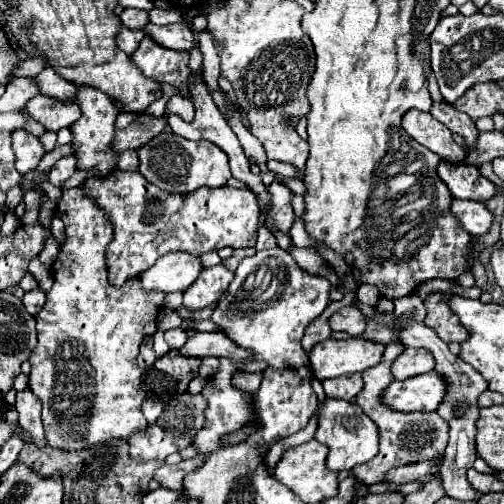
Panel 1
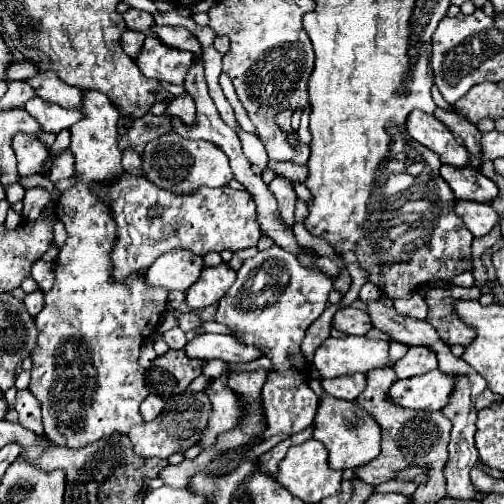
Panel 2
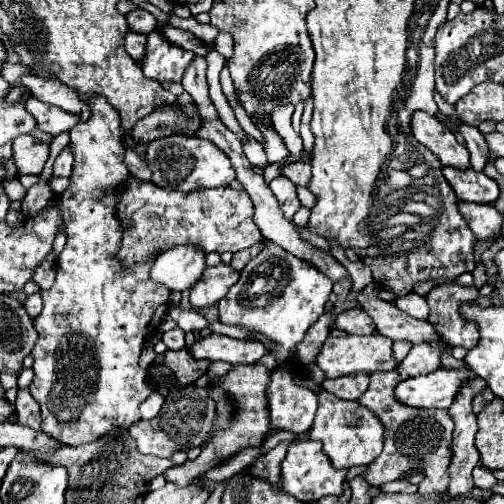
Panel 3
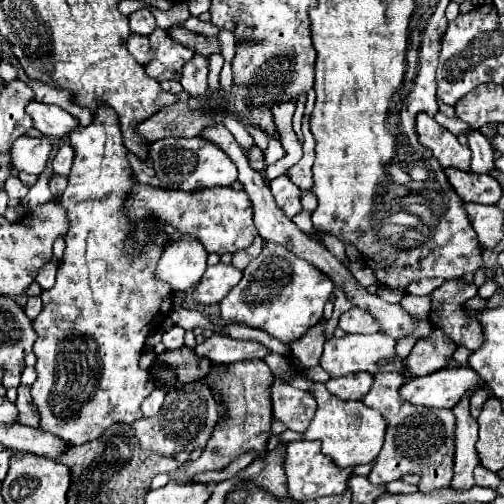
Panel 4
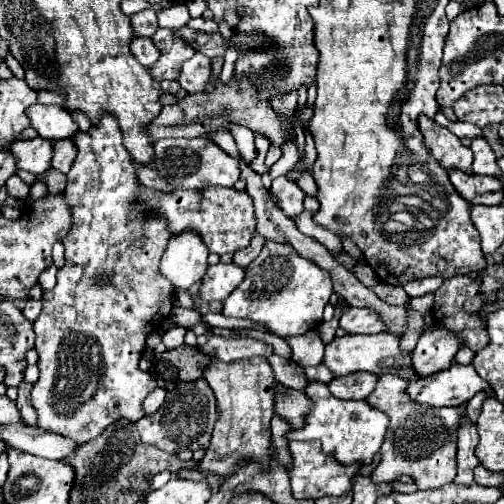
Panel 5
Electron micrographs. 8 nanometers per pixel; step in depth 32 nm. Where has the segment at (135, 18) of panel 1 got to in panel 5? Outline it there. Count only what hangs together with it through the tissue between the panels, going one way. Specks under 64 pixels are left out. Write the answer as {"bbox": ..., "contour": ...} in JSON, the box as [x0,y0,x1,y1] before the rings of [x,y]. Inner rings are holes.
{"bbox":[130,10,158,36],"contour":[[[142,10],[130,16],[132,30],[136,36],[152,36],[158,28],[156,24],[156,12],[154,10]]]}

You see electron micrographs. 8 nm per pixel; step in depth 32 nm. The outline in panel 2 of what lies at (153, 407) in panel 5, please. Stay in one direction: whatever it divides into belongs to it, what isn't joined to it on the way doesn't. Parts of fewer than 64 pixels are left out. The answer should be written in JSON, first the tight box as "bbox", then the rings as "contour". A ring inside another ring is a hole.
{"bbox":[140,396,164,420],"contour":[[[148,396],[148,398],[142,402],[140,412],[142,412],[142,416],[144,416],[146,420],[154,420],[154,418],[162,412],[162,408],[164,408],[164,402],[162,402],[160,396]]]}

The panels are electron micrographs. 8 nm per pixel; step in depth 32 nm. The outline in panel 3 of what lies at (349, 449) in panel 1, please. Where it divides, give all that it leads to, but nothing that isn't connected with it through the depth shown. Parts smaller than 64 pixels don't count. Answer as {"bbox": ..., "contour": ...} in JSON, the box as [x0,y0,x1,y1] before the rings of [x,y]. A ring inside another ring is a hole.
{"bbox":[310,390,384,468],"contour":[[[326,390],[318,394],[318,412],[314,424],[310,428],[310,438],[318,438],[324,444],[324,452],[328,454],[334,468],[352,468],[366,466],[382,452],[382,434],[384,428],[368,408],[358,402],[340,400]]]}

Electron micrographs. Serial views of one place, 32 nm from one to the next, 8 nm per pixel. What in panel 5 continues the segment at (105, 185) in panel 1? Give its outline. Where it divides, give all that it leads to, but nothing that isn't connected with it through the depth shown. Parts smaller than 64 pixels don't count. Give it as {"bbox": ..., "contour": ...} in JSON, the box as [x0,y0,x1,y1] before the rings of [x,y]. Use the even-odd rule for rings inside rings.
{"bbox":[136,186,256,256],"contour":[[[140,186],[140,198],[136,200],[150,212],[158,212],[166,218],[168,230],[172,236],[192,230],[196,232],[202,242],[208,246],[210,252],[222,256],[226,252],[234,254],[250,244],[252,236],[256,234],[254,226],[254,206],[252,198],[246,192],[238,192],[234,188],[204,188],[200,192],[192,190],[174,190],[174,192],[158,192],[146,186]]]}

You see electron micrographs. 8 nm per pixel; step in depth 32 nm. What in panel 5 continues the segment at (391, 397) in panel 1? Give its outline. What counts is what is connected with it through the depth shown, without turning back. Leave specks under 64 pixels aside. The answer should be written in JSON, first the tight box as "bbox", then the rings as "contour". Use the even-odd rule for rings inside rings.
{"bbox":[406,364,488,406],"contour":[[[452,364],[432,376],[424,376],[408,384],[406,394],[416,404],[428,406],[458,406],[468,402],[476,392],[488,390],[488,382],[478,376],[472,366]]]}

